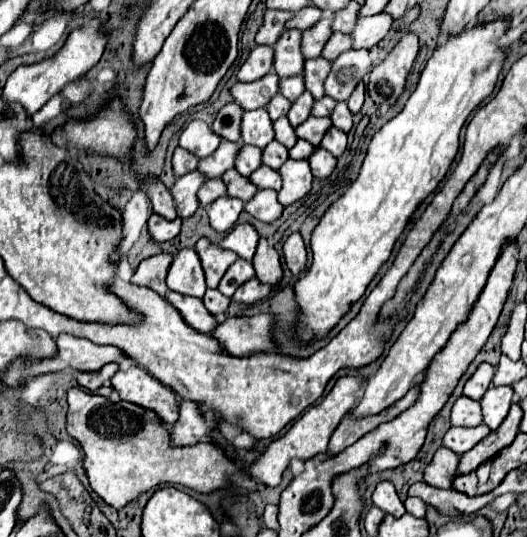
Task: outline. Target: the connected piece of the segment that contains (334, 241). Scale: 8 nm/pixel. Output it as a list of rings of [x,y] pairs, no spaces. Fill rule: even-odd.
[[[493,19],[487,23],[475,23],[471,27],[465,27],[459,33],[443,35],[439,45],[435,47],[433,55],[429,57],[421,79],[417,83],[415,93],[405,103],[403,111],[395,115],[389,123],[385,123],[371,139],[367,157],[363,161],[361,173],[351,183],[351,187],[325,211],[319,225],[313,231],[311,237],[311,251],[313,259],[307,269],[307,275],[303,275],[295,283],[295,295],[297,303],[303,311],[301,329],[297,331],[299,341],[311,341],[325,337],[331,327],[337,325],[337,321],[347,313],[349,305],[357,301],[379,267],[391,257],[391,251],[395,247],[395,241],[407,227],[409,217],[417,209],[417,205],[437,189],[441,179],[447,175],[455,155],[459,153],[459,133],[467,121],[467,117],[479,107],[479,103],[489,97],[495,89],[497,77],[507,61],[509,49],[499,45],[499,39],[509,31],[511,19]]]

